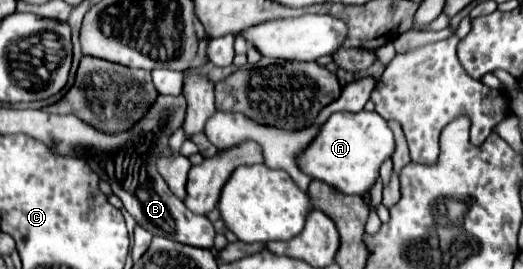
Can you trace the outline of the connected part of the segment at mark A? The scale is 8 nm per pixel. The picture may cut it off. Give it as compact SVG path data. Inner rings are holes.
M336 112L320 126L316 138L296 156L298 168L314 180L322 180L342 194L364 194L376 182L380 164L392 156L394 136L378 112Z

